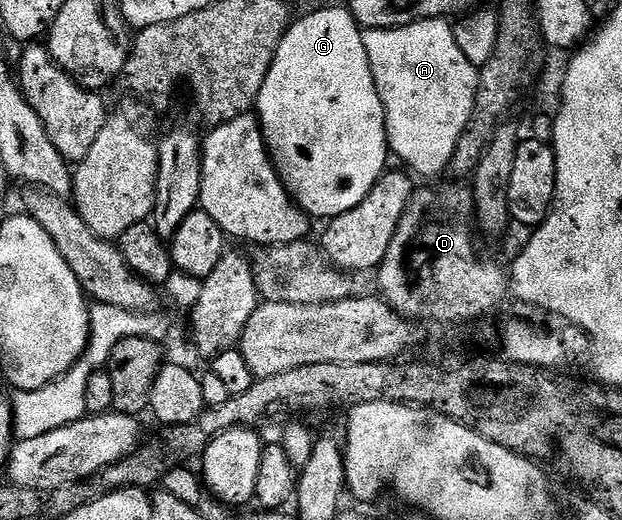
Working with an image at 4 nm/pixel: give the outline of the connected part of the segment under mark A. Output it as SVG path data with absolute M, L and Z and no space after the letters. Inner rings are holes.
M445 17L419 18L407 26L393 26L387 30L363 29L362 39L364 52L368 52L368 64L372 68L374 83L384 104L389 153L407 162L415 175L423 174L426 180L437 179L434 177L449 167L456 144L474 114L479 67L470 62L464 52L460 52L453 25Z

